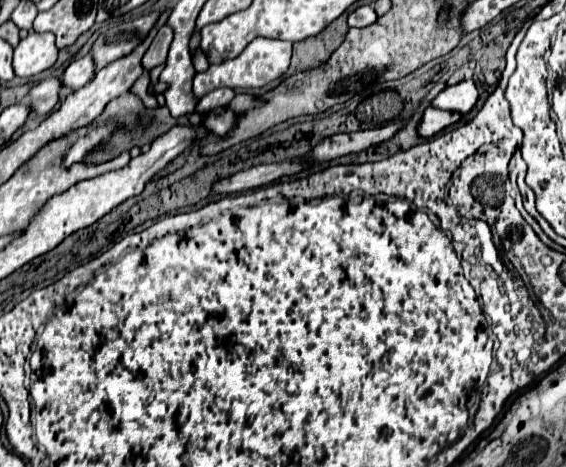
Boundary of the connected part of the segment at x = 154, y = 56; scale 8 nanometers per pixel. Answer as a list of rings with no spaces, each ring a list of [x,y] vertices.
[[[163,25],[163,27],[157,31],[151,47],[147,49],[147,53],[145,53],[145,57],[143,57],[143,67],[145,67],[145,69],[151,69],[151,67],[157,67],[157,65],[165,63],[171,41],[173,41],[173,31],[171,31],[169,25]]]

